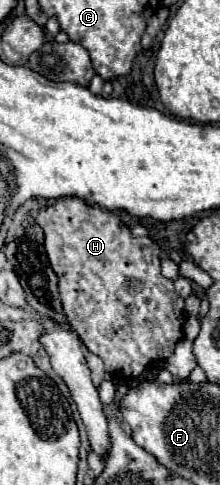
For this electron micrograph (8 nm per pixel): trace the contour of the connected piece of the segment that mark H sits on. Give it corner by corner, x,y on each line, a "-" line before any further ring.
61,198
43,208
37,216
45,230
45,250
51,268
59,276
59,292
71,328
79,334
83,344
105,362
105,372
123,378
137,378
151,362
171,356
175,344
183,338
185,302
177,296
173,282
161,274
159,246
151,238
135,238
121,226
117,214
87,204
81,198

